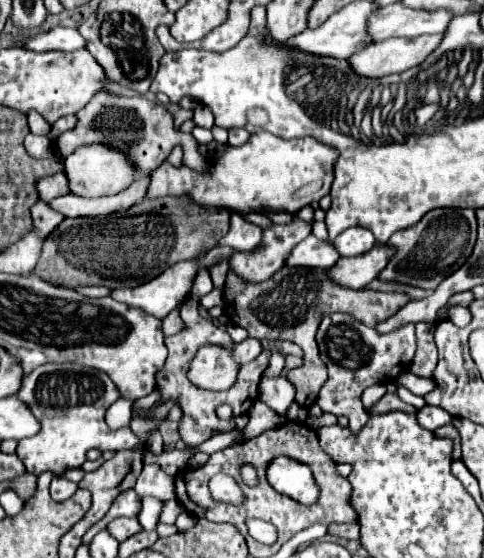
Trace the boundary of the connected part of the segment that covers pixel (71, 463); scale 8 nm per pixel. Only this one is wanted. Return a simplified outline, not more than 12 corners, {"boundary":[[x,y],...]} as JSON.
{"boundary":[[74,363],[36,367],[16,393],[40,423],[18,441],[28,473],[64,475],[86,451],[138,447],[112,431],[110,377]]}

